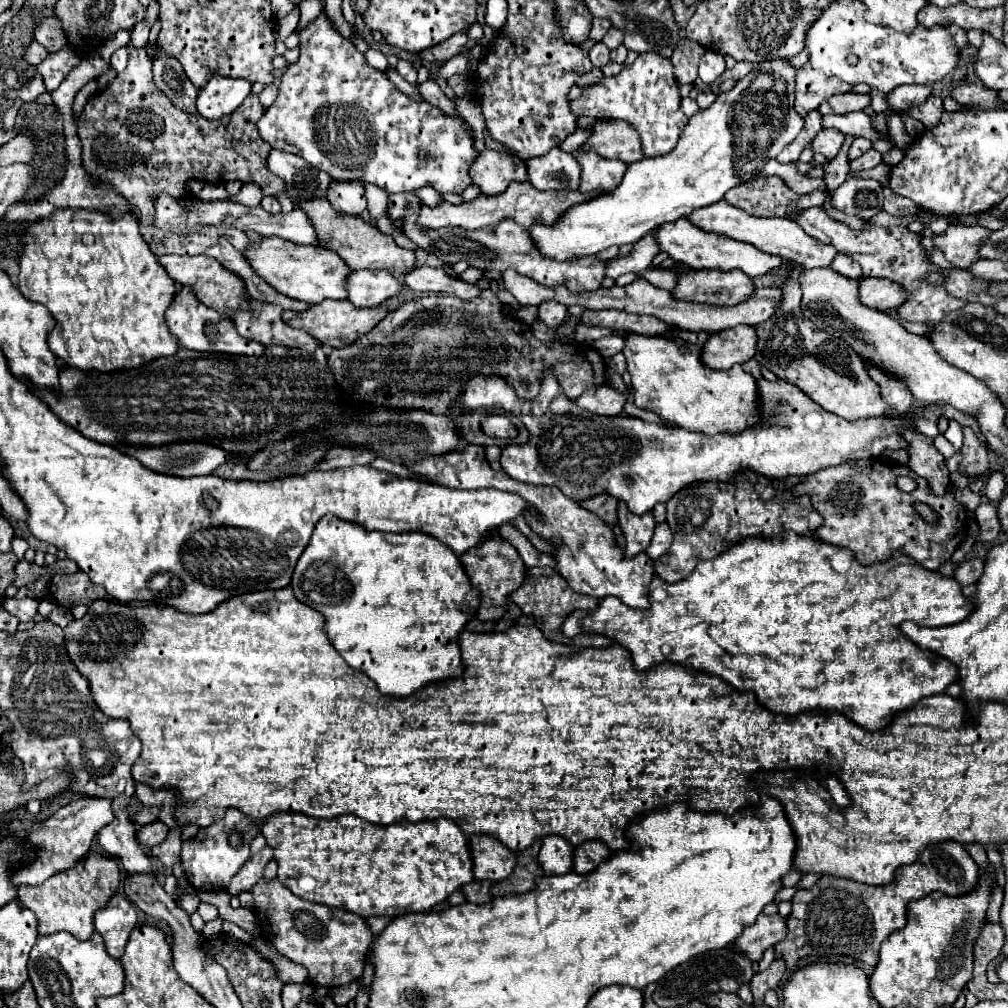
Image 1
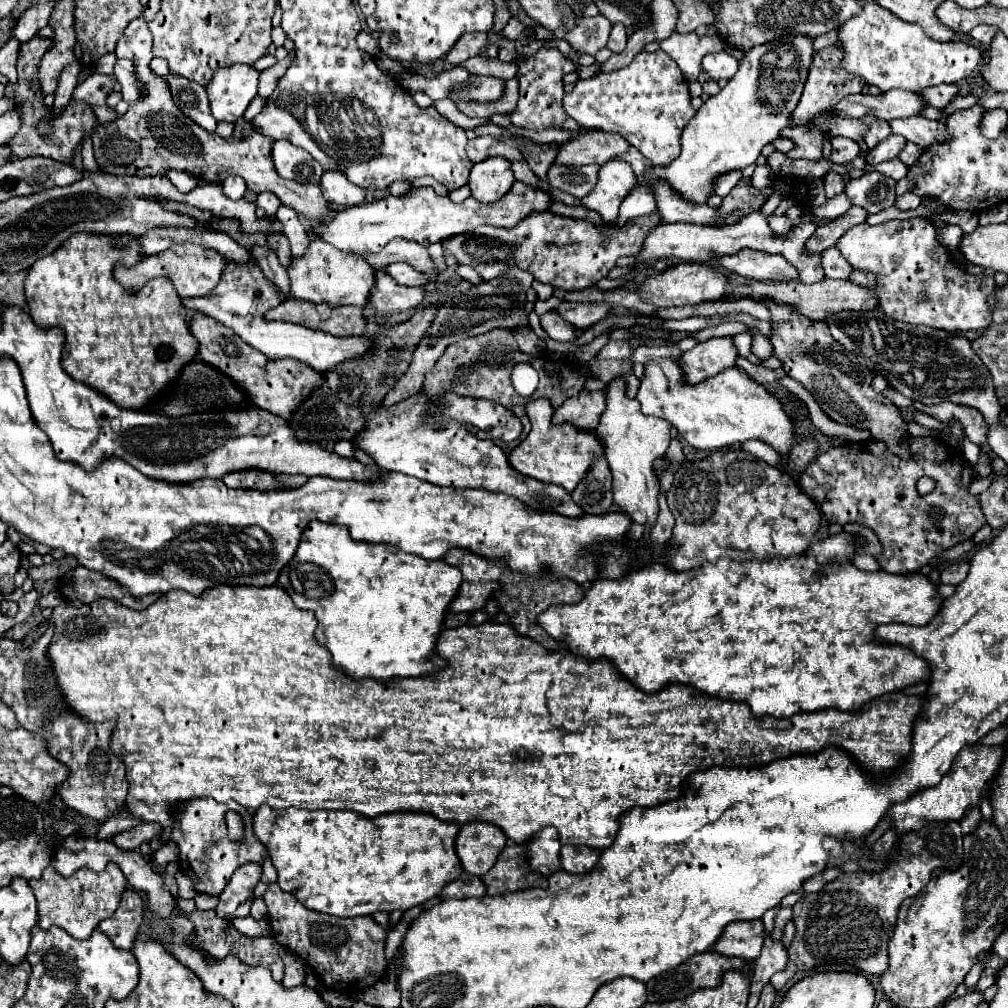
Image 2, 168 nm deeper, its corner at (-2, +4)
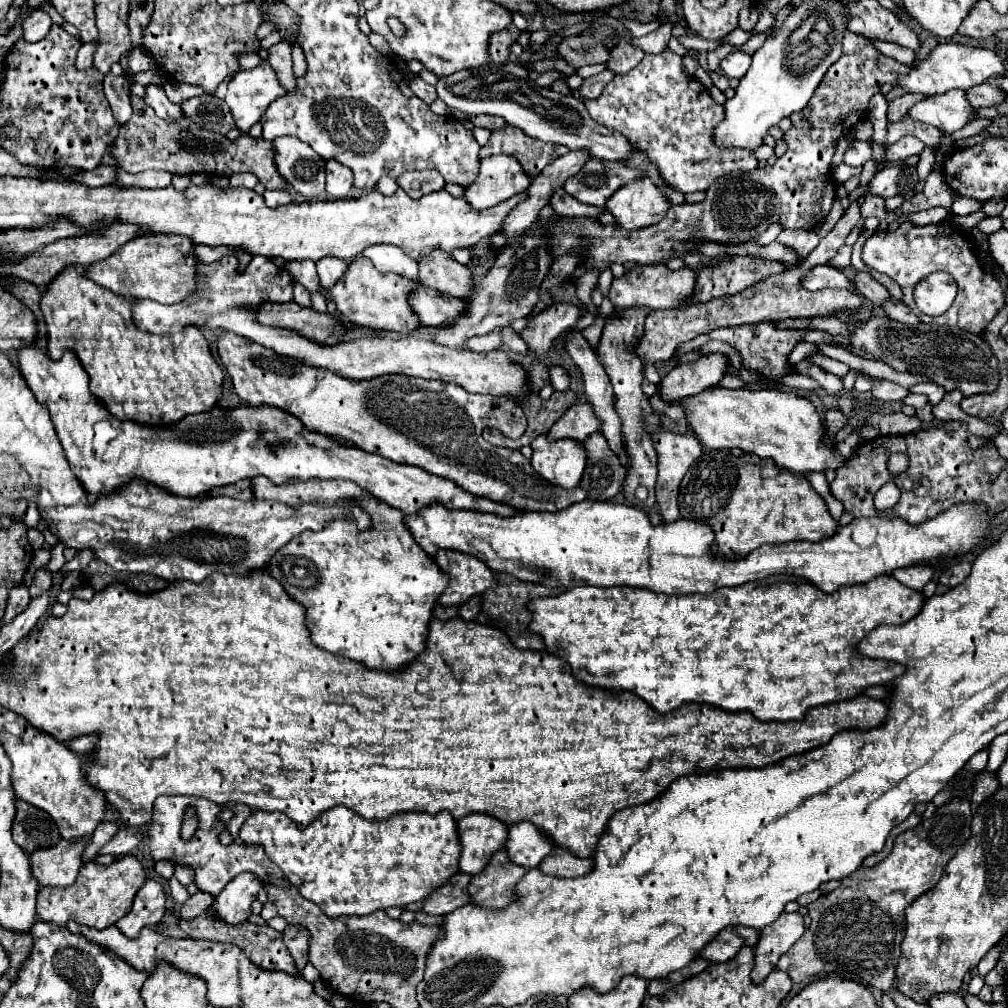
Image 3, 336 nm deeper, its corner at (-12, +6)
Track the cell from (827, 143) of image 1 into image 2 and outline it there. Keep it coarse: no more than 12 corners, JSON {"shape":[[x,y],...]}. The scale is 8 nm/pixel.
{"shape":[[831,138],[833,164],[851,162],[859,144],[849,138]]}

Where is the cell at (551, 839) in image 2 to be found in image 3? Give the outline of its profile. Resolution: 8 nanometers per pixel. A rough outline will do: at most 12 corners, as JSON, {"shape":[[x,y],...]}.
{"shape":[[523,820],[507,826],[511,862],[537,868],[551,844]]}

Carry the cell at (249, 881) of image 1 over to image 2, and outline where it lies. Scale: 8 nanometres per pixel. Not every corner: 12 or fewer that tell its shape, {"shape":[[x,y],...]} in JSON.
{"shape":[[257,862],[235,870],[215,908],[235,918],[235,908],[253,896],[263,868]]}

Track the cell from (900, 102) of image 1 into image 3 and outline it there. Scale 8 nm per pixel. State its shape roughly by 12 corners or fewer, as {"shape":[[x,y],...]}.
{"shape":[[989,82],[971,88],[973,108],[999,106],[1007,94]]}

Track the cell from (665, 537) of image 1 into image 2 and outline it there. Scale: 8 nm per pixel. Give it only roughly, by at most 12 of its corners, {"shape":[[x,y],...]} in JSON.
{"shape":[[659,496],[659,518],[651,530],[651,542],[663,546],[669,542],[675,520]]}

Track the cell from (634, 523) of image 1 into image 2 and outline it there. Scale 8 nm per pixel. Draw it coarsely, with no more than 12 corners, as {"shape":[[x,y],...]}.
{"shape":[[615,378],[597,434],[613,500],[637,524],[657,522],[653,460],[671,424],[645,416]]}

